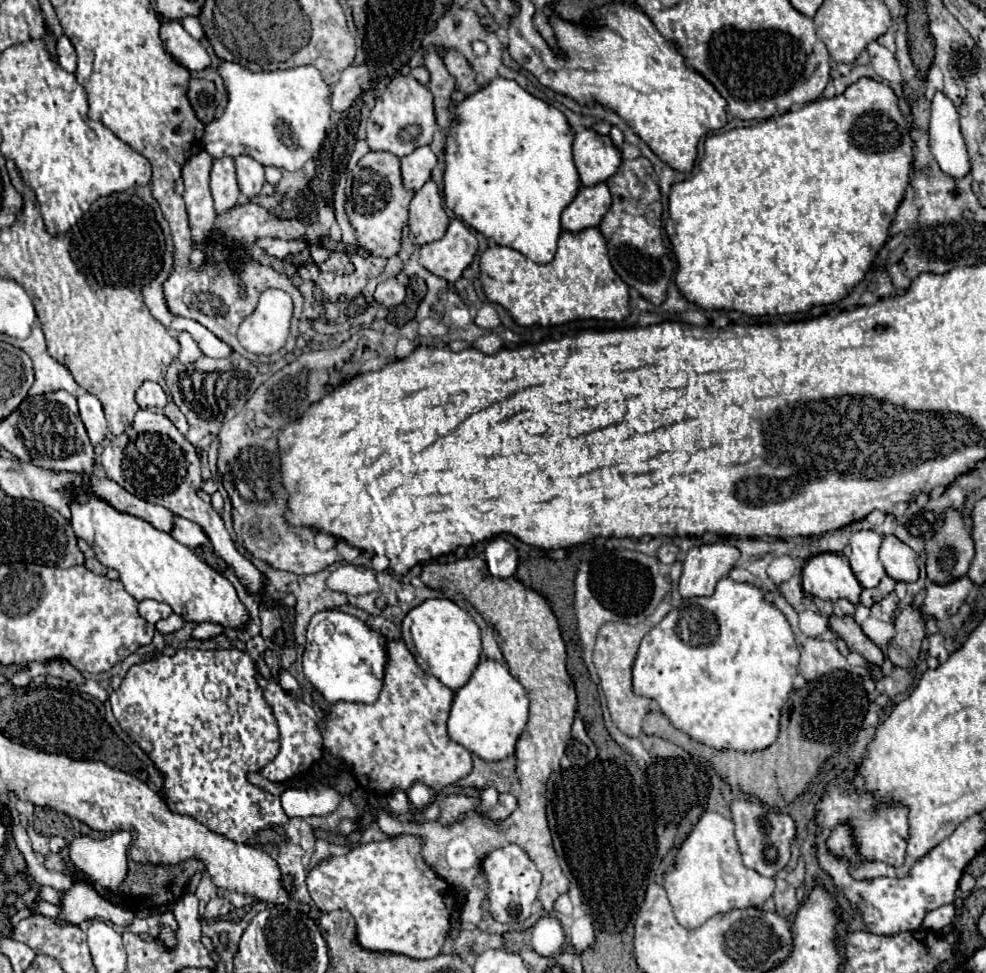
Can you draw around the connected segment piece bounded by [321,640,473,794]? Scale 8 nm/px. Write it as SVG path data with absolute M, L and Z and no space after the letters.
M387 640L385 650L387 666L379 700L371 706L333 704L321 730L323 744L353 768L363 786L379 794L387 794L393 788L409 790L413 782L423 782L441 792L473 768L471 752L447 736L453 690L419 668L403 640Z

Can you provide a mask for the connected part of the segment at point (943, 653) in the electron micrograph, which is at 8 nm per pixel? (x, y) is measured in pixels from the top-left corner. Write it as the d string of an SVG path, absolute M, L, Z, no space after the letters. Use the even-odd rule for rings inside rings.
M941 634L929 636L929 656L935 656L939 662L945 662L949 658L949 654L943 646L943 636Z

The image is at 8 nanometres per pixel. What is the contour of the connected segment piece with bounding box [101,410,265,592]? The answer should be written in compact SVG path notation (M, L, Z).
M139 410L131 426L121 434L113 436L101 454L101 462L105 466L107 478L115 480L121 488L135 494L137 498L149 500L153 504L169 508L175 516L183 516L187 520L197 520L205 534L209 536L215 552L235 568L239 580L247 586L249 592L261 592L261 584L265 584L265 576L253 568L253 564L241 556L221 520L221 516L213 510L211 504L203 502L197 496L201 484L199 458L195 454L195 446L175 428L175 424L161 412Z

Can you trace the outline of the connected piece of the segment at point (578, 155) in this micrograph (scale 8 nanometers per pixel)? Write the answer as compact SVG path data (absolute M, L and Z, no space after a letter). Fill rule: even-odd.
M583 130L575 134L573 160L583 186L593 186L609 180L619 170L621 150L609 136L601 136L595 130Z

